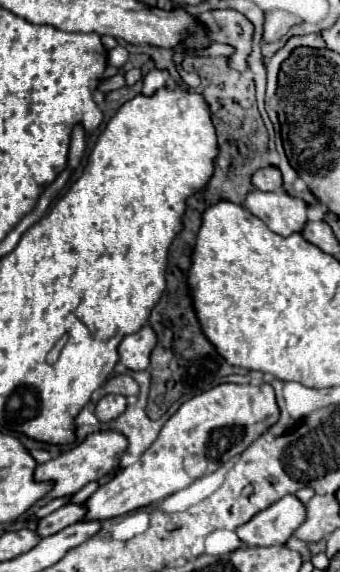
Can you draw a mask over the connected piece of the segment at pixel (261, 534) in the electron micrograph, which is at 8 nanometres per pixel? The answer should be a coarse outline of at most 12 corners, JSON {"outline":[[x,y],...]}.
{"outline":[[290,494],[236,534],[248,546],[286,544],[304,522]]}

